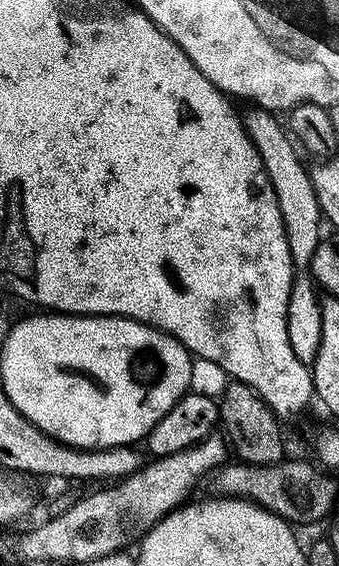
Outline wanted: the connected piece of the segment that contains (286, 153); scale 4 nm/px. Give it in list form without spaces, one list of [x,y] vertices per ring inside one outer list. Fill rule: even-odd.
[[[254,105],[246,109],[241,117],[243,127],[254,143],[262,164],[265,165],[265,171],[269,174],[270,184],[273,185],[274,193],[277,195],[278,209],[281,211],[286,239],[289,241],[292,268],[296,272],[306,272],[311,266],[319,240],[323,237],[322,211],[317,201],[316,190],[313,189],[310,170],[306,165],[304,167],[299,157],[298,146],[274,112]]]

